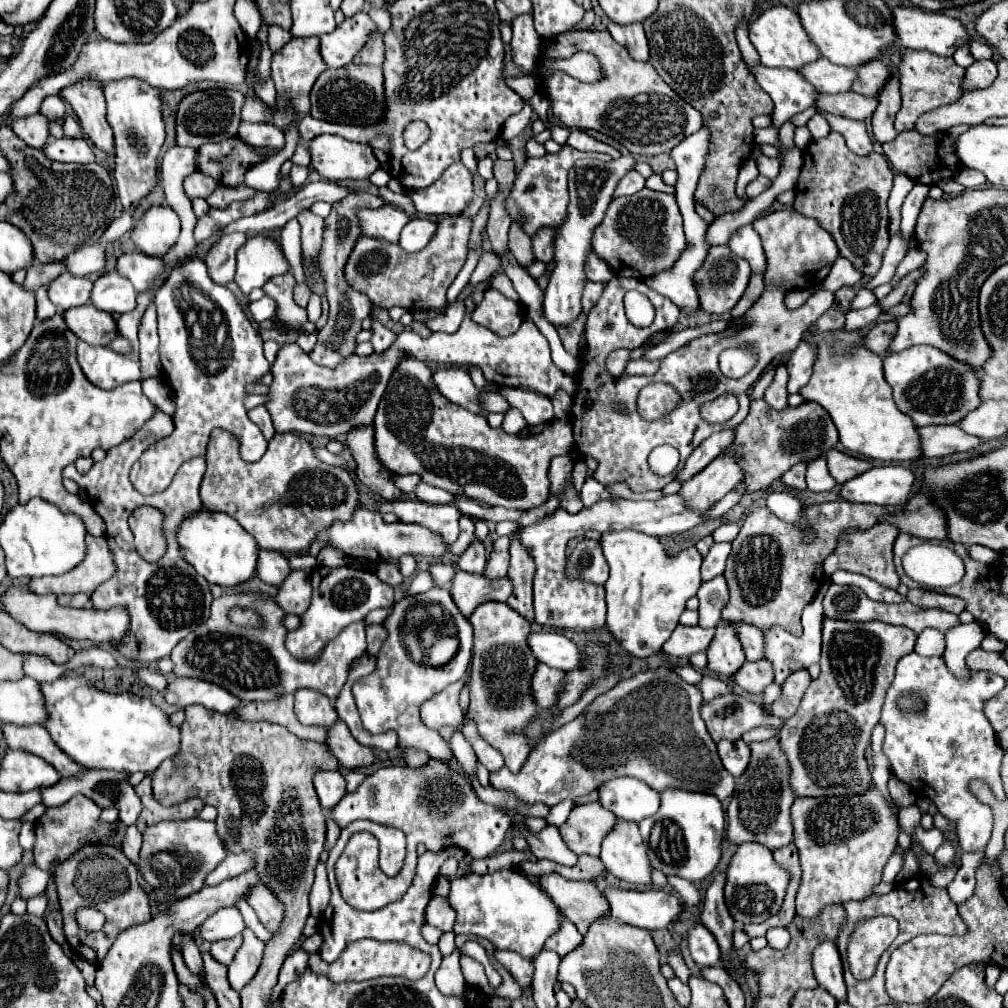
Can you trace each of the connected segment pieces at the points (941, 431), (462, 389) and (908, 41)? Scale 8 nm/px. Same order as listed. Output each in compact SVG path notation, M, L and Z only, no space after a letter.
M932 425L918 429L922 439L924 457L944 457L952 453L964 453L978 447L982 441L964 433L956 425Z
M442 369L436 371L432 375L432 381L436 385L436 389L440 391L440 395L444 395L450 403L460 405L468 411L480 413L480 405L478 405L478 391L468 375L468 371L464 369Z
M896 7L894 11L894 29L898 35L898 43L900 47L908 47L908 49L924 49L936 55L954 55L956 47L962 47L970 41L970 35L966 31L966 27L952 17L946 17L944 13L932 13L932 11L922 11L918 7Z

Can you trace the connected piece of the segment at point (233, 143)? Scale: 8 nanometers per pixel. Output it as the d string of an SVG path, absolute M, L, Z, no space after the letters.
M240 137L222 143L208 143L198 151L198 169L214 177L220 185L236 187L244 183L244 173L260 163L260 153L246 145Z

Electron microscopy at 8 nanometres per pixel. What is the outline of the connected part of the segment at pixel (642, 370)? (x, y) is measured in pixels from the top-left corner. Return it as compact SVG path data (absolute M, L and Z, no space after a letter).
M636 359L630 361L626 367L626 375L654 375L660 367L660 359L648 361L648 359Z

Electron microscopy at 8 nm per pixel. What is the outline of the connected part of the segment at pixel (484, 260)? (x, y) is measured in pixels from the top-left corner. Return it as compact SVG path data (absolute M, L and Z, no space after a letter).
M484 252L478 264L471 274L469 283L476 284L481 280L486 280L486 278L490 278L496 272L501 270L501 259L498 254L495 252Z

